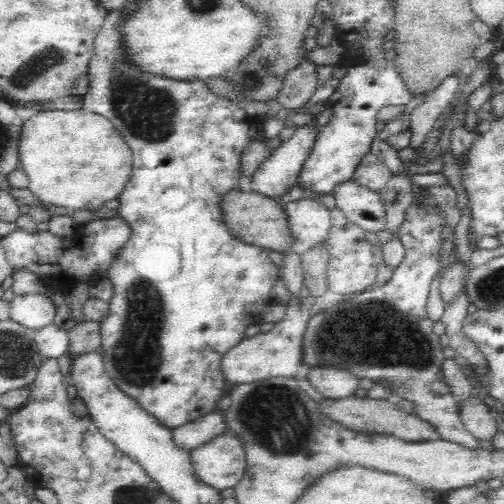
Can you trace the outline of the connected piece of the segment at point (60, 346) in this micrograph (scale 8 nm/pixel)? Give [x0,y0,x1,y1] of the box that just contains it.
[34,323,70,358]

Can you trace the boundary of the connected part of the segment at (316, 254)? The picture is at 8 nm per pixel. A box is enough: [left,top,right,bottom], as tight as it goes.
[301,244,328,298]

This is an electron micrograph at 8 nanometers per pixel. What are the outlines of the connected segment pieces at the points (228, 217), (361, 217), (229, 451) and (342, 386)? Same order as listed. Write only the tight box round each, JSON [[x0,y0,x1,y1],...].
[[217,187,294,251],[332,178,383,231],[189,430,246,492],[309,368,358,399]]

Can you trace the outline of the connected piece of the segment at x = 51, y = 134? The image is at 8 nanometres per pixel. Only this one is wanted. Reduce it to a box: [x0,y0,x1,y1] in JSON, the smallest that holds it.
[16,108,132,210]

